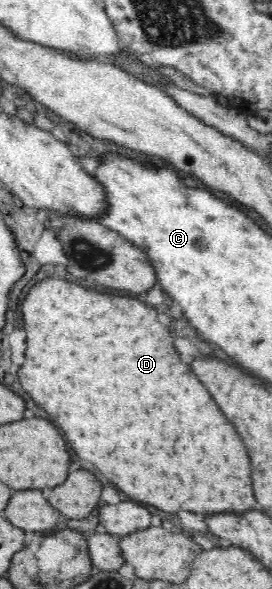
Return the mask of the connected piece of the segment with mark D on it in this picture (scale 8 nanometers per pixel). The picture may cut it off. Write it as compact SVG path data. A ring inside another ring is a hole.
M45 278L37 284L33 284L23 300L23 328L27 332L27 352L25 352L25 364L18 371L19 382L23 390L33 398L37 406L41 406L51 416L55 426L61 428L67 442L79 454L79 458L93 462L93 466L107 476L117 488L121 488L123 494L129 498L151 504L163 512L177 512L177 510L189 510L189 512L203 512L203 514L215 514L215 512L247 512L255 506L253 486L251 486L251 468L249 468L249 456L245 452L245 446L241 444L241 438L237 436L237 430L229 420L225 420L225 414L217 404L213 404L213 398L209 392L205 392L205 386L197 380L193 370L181 362L181 356L173 344L173 336L167 326L159 322L157 310L151 306L139 302L137 298L127 296L113 296L113 294L101 294L97 290L83 288L79 284L71 284L61 278Z

